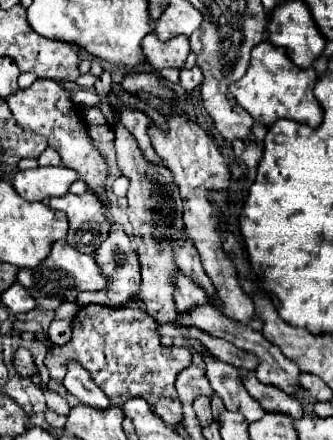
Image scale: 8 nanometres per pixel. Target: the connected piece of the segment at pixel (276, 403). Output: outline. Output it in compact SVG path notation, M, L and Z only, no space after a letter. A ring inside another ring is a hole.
M246 372L242 382L244 382L246 390L250 392L250 396L254 400L258 400L260 406L266 412L282 412L282 414L288 414L294 420L302 418L302 406L300 406L298 398L288 396L286 392L280 392L278 388L260 384L260 380L256 380L256 374L254 372Z

